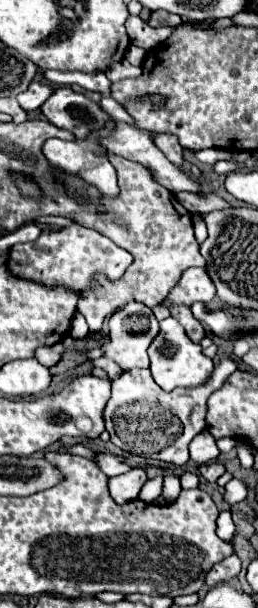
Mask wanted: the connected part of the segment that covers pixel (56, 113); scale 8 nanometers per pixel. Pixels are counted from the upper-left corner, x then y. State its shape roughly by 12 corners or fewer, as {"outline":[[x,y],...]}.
{"outline":[[54,89],[40,111],[76,139],[108,119],[98,103]]}

